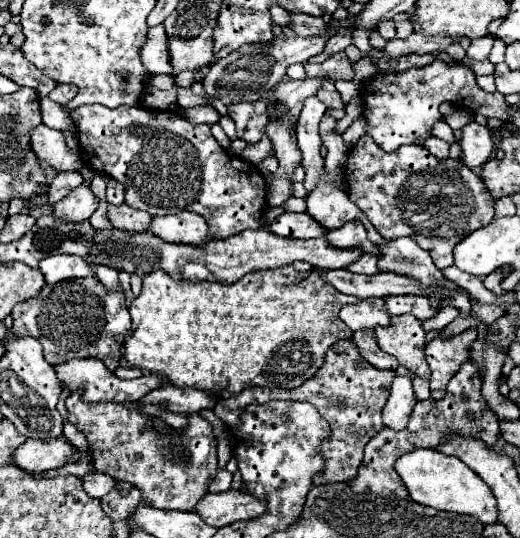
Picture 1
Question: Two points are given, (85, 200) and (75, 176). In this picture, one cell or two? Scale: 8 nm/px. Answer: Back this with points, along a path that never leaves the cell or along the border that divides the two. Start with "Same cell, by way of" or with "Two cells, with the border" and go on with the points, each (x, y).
Two cells, with the border (53, 206), (61, 201), (61, 199), (69, 196), (69, 193), (72, 193), (79, 185), (83, 184)

